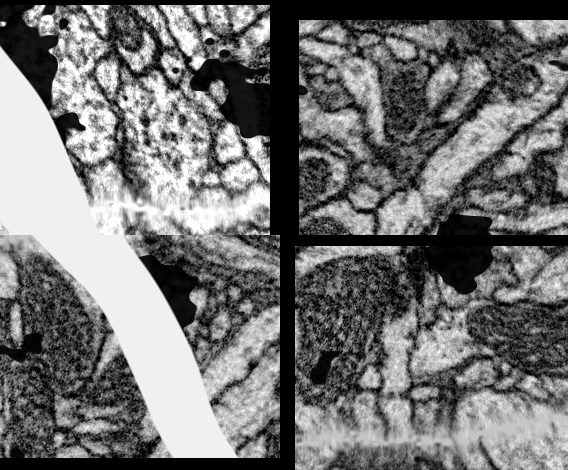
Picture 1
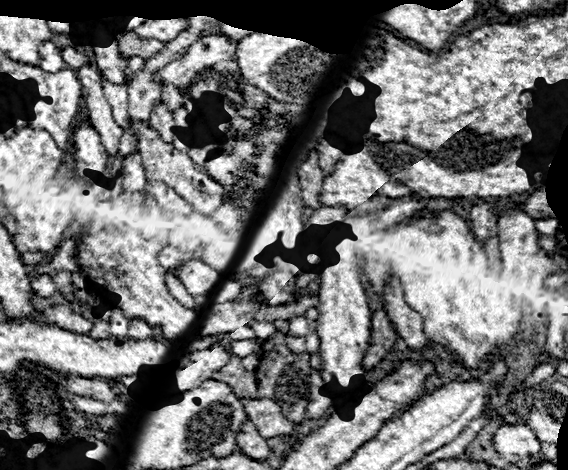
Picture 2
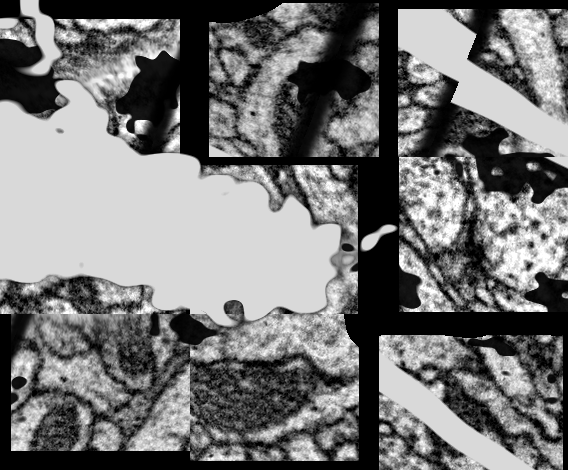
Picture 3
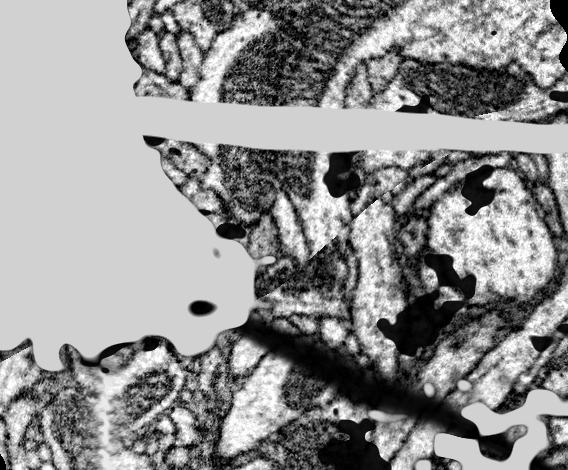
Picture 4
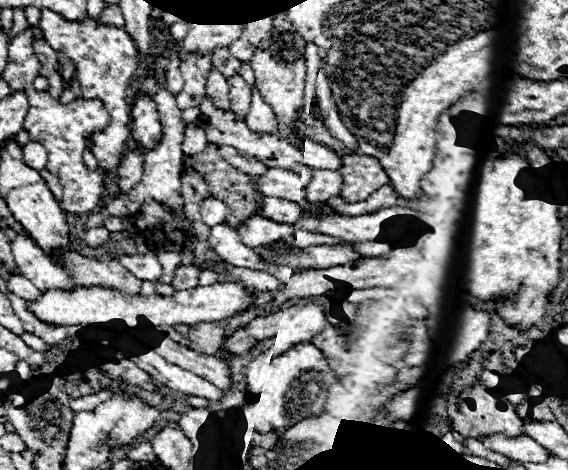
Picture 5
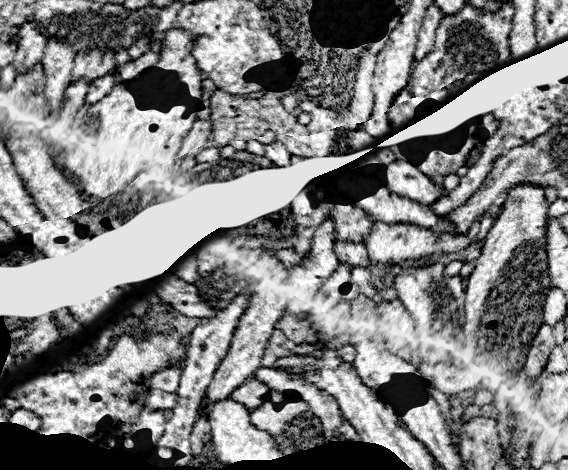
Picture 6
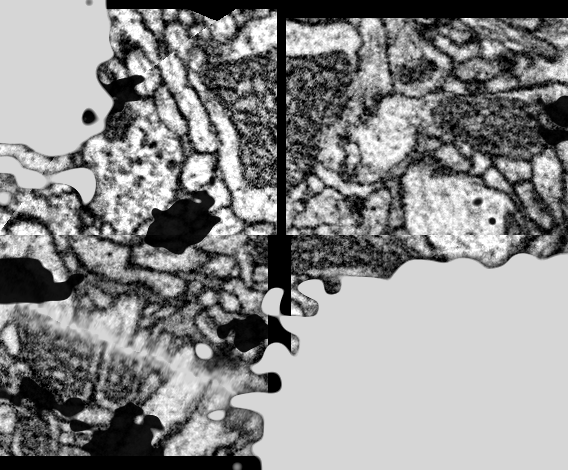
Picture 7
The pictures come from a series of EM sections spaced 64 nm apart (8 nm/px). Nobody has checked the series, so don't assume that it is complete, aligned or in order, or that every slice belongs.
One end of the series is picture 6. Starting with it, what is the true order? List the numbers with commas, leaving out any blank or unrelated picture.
6, 7, 1, 3, 4, 2, 5

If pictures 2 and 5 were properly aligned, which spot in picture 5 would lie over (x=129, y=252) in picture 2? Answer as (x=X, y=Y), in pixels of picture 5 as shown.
(x=176, y=209)

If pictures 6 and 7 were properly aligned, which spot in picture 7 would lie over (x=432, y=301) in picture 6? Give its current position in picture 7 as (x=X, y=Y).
(x=115, y=322)

